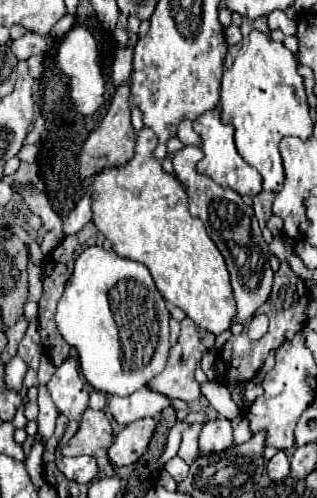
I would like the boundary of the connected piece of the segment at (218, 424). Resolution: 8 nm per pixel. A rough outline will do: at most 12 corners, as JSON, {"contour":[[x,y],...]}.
{"contour":[[224,417],[204,423],[200,455],[232,447],[232,425]]}

